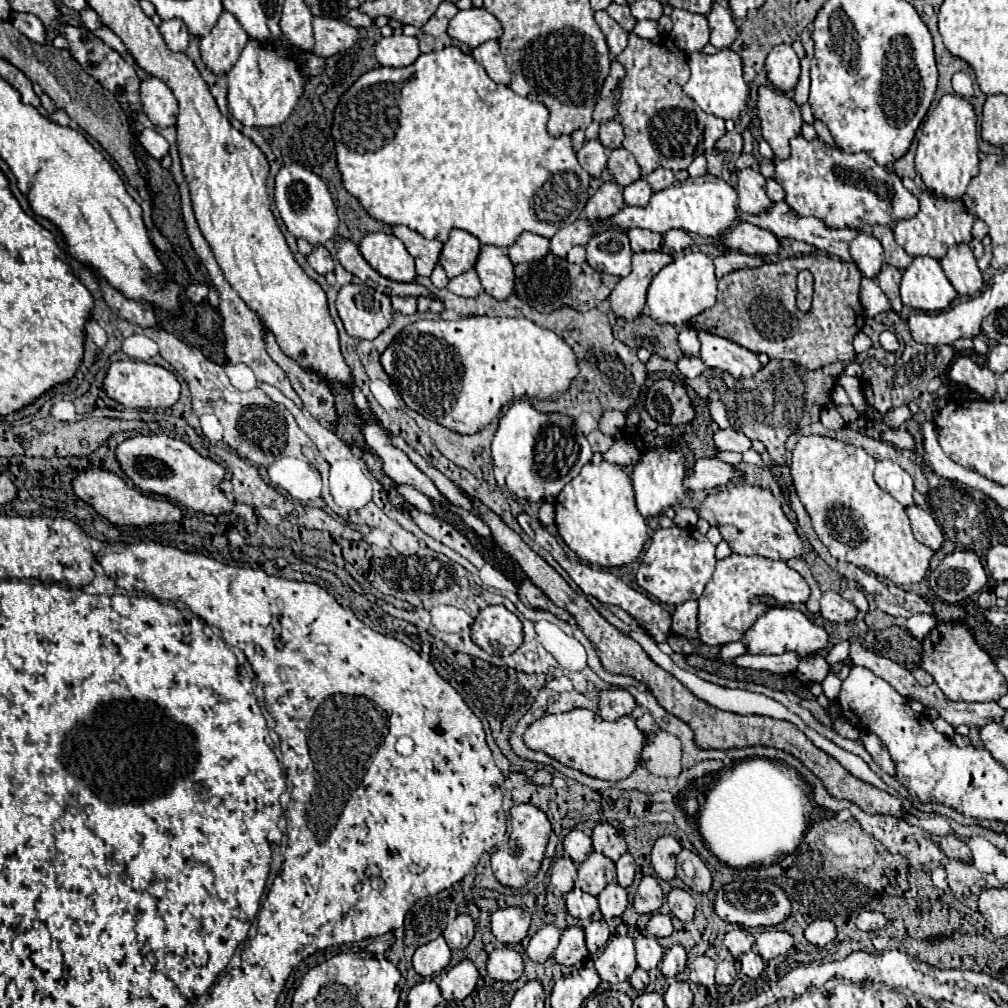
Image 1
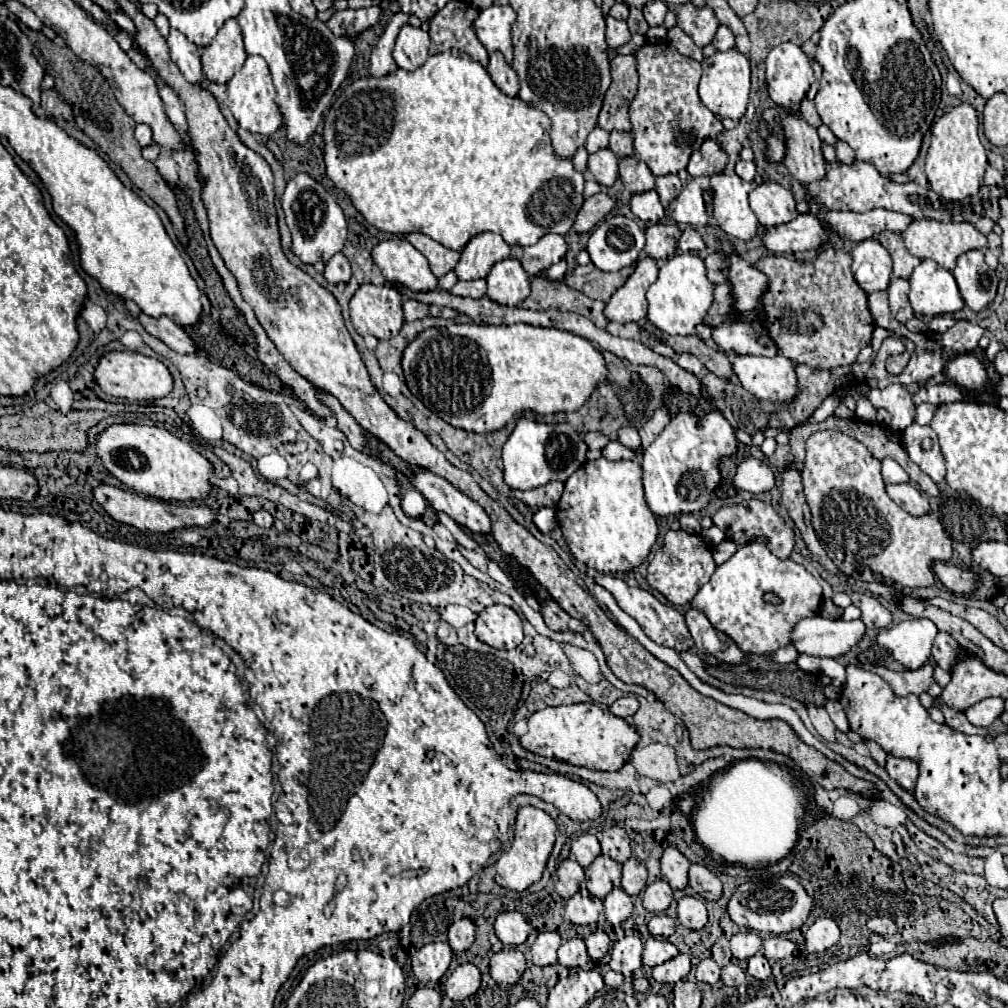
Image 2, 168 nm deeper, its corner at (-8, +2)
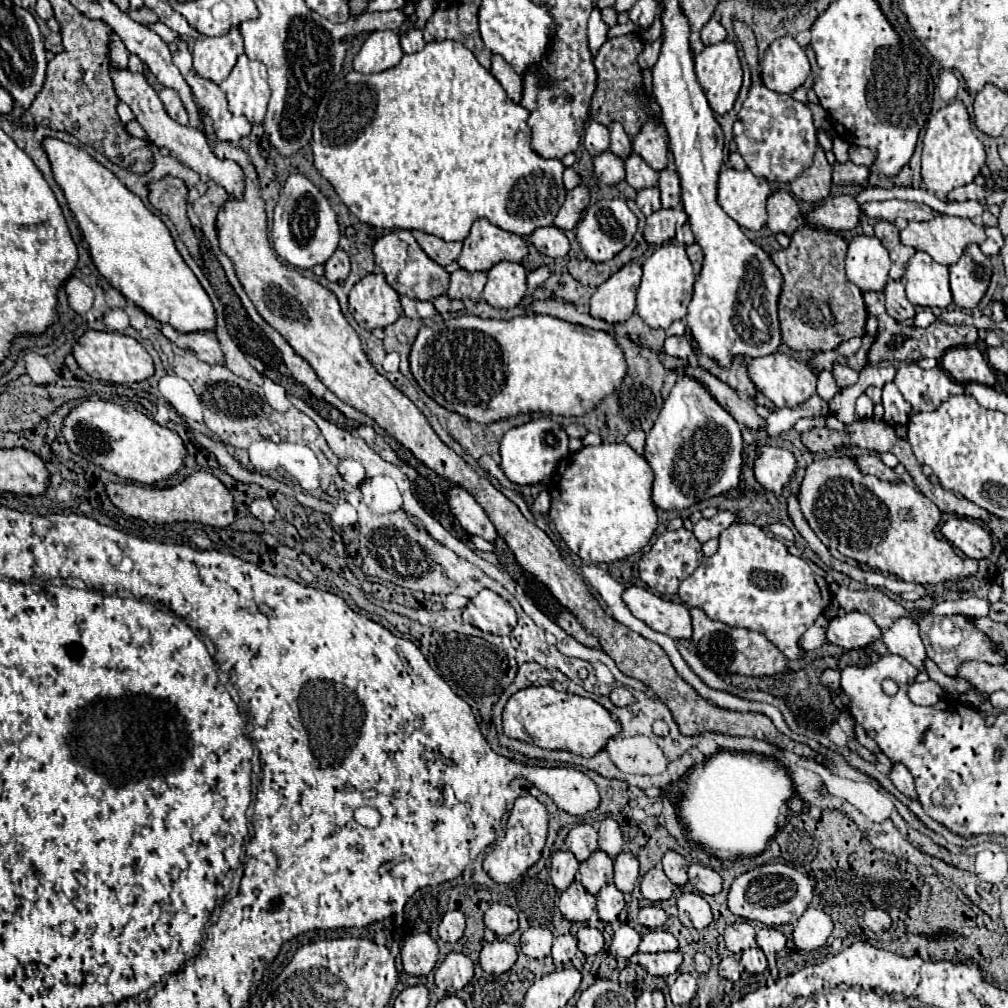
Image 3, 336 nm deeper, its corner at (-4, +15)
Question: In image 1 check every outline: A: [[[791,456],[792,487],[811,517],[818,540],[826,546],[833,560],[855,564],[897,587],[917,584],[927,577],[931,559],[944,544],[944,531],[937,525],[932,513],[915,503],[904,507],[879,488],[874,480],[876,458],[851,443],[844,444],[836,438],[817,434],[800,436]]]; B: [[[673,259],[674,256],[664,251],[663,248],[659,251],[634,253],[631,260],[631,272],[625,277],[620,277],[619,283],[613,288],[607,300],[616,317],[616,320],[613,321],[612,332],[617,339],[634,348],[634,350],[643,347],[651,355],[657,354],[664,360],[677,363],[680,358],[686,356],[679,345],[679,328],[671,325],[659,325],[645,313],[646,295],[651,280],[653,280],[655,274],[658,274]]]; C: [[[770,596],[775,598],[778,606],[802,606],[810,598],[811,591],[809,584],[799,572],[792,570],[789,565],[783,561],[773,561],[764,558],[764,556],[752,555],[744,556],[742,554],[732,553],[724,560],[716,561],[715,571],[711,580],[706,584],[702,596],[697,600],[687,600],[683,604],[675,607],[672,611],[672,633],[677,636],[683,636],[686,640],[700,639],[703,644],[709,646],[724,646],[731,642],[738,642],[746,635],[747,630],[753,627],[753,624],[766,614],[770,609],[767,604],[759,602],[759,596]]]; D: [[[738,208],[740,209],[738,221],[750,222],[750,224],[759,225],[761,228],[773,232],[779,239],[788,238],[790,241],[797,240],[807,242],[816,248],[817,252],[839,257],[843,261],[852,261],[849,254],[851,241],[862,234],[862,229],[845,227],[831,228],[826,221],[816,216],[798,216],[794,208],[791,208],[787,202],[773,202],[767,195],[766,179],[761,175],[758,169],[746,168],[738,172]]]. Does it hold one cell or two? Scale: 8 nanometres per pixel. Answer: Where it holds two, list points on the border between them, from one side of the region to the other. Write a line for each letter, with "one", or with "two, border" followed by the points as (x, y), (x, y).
A: two, border (904, 507), (903, 510), (909, 521), (912, 534), (935, 551)
B: two, border (644, 313), (641, 312), (630, 320), (624, 318), (616, 319)
C: two, border (697, 600), (697, 631), (700, 638)
D: two, border (776, 203), (760, 214), (748, 214), (740, 211)

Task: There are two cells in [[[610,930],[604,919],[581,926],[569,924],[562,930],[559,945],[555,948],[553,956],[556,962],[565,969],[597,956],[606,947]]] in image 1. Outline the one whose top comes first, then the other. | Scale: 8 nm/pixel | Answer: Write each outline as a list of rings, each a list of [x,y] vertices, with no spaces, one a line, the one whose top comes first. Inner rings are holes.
[[[602,919],[598,922],[590,922],[583,924],[585,933],[585,945],[587,951],[590,952],[592,957],[597,956],[601,949],[606,947],[611,928],[609,928],[606,920]]]
[[[569,924],[562,930],[559,945],[555,948],[554,958],[563,969],[573,967],[591,957],[585,945],[585,933],[583,925]]]

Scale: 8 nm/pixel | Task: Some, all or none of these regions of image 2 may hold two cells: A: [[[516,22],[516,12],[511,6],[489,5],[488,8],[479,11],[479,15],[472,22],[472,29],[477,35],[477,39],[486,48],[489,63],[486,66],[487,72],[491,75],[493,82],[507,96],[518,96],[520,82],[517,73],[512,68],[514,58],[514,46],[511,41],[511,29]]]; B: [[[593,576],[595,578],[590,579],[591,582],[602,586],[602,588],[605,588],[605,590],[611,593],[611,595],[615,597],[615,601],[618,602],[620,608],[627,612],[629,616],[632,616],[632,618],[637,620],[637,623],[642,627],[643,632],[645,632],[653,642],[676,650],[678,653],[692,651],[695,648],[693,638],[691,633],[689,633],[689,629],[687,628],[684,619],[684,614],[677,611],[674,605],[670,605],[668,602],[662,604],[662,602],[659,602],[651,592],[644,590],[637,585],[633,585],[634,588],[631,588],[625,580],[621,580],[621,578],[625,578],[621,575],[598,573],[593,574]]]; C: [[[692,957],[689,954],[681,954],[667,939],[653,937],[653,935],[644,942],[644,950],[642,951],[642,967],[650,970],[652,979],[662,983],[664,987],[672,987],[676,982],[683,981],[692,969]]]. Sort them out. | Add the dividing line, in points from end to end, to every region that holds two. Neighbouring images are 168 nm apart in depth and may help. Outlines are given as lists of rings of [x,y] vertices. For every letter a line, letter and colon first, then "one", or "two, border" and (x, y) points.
A: two, border (488, 53), (497, 49), (511, 65)
B: one
C: two, border (679, 953), (664, 961), (649, 969)

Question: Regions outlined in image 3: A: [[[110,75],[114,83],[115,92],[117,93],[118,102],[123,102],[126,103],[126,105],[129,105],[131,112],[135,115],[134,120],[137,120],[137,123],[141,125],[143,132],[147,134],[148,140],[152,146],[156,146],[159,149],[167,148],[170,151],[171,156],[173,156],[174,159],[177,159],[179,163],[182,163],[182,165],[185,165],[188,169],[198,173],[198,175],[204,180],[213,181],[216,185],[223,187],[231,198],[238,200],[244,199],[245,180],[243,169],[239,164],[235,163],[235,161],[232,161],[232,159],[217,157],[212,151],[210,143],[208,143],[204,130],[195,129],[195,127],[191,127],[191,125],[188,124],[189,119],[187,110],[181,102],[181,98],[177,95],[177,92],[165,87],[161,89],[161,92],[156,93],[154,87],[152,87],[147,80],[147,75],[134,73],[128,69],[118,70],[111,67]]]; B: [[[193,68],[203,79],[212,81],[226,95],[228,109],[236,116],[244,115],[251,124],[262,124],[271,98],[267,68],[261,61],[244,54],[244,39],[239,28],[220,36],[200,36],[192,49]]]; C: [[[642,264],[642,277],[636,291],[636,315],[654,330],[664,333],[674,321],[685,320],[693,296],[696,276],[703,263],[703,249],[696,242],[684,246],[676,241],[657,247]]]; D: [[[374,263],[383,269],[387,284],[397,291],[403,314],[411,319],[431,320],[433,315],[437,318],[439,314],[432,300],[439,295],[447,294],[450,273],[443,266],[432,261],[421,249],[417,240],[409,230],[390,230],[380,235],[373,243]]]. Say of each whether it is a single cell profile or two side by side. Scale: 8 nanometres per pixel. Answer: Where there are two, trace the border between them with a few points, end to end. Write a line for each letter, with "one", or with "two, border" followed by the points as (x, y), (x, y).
A: two, border (158, 93), (157, 96), (166, 112), (181, 125), (188, 124)
B: two, border (243, 54), (236, 59), (230, 72), (218, 85)
C: two, border (686, 246), (686, 256), (692, 269), (697, 274)
D: two, border (400, 296), (404, 295), (415, 300), (431, 301)

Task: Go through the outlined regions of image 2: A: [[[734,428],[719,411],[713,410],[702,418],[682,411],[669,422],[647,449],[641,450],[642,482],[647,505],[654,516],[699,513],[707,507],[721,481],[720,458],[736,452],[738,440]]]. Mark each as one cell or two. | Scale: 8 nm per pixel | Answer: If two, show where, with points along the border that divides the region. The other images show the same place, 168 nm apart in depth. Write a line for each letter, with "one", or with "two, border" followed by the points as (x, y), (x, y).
A: one

